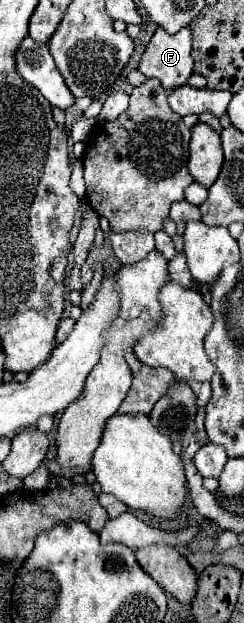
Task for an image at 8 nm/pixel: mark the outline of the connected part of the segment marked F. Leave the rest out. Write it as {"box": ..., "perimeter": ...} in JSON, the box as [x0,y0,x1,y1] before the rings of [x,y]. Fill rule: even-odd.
{"box":[139,25,193,89],"perimeter":[[[187,25],[175,35],[169,35],[159,27],[141,57],[139,71],[145,77],[159,79],[165,89],[185,85],[193,73],[191,27]]]}

